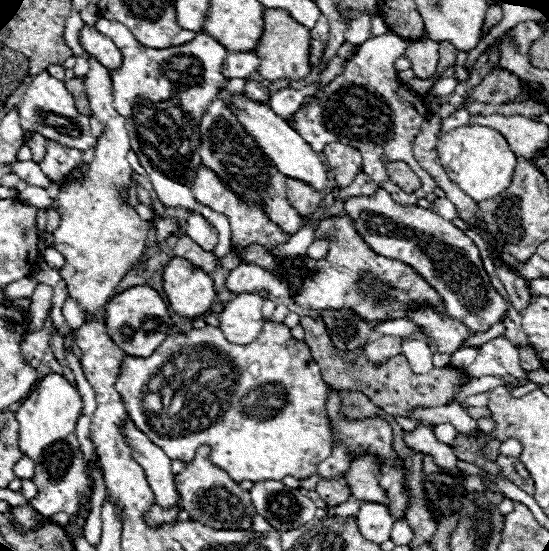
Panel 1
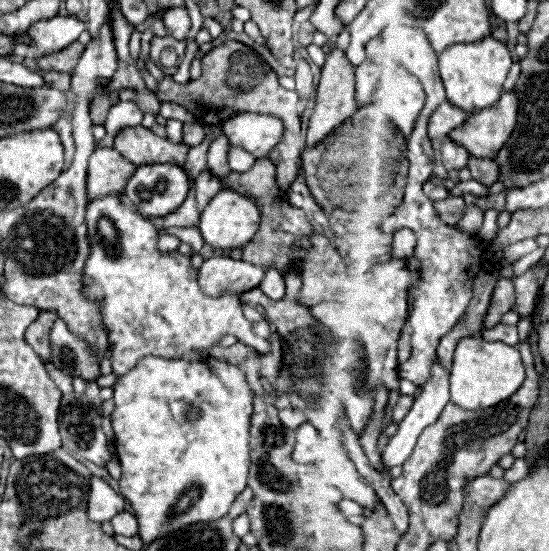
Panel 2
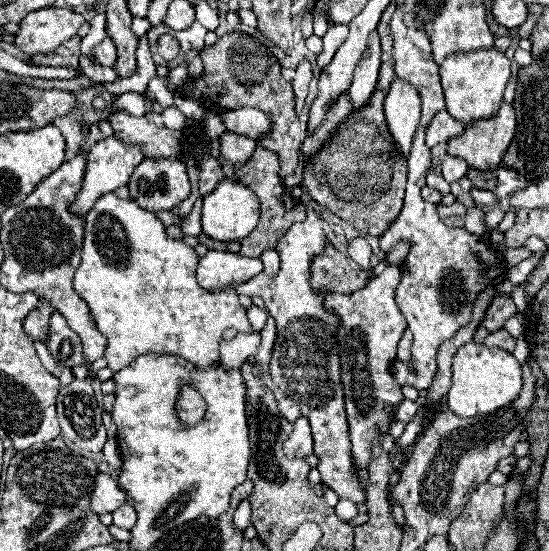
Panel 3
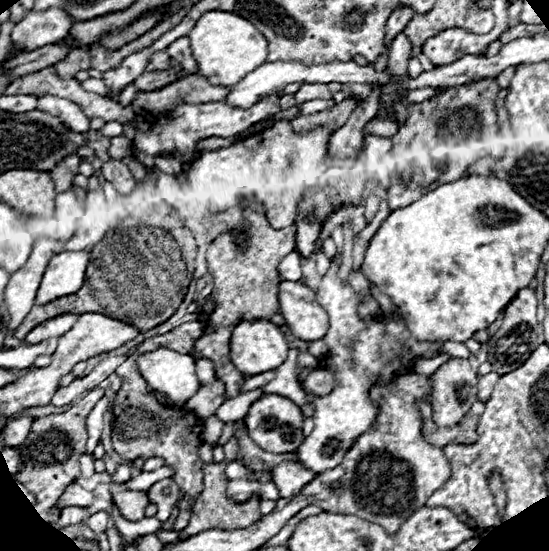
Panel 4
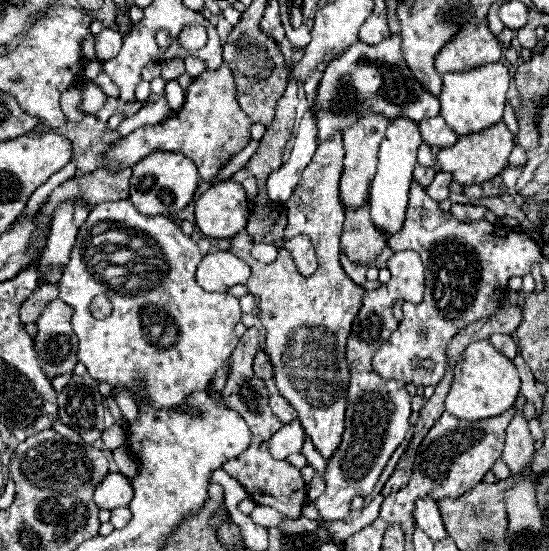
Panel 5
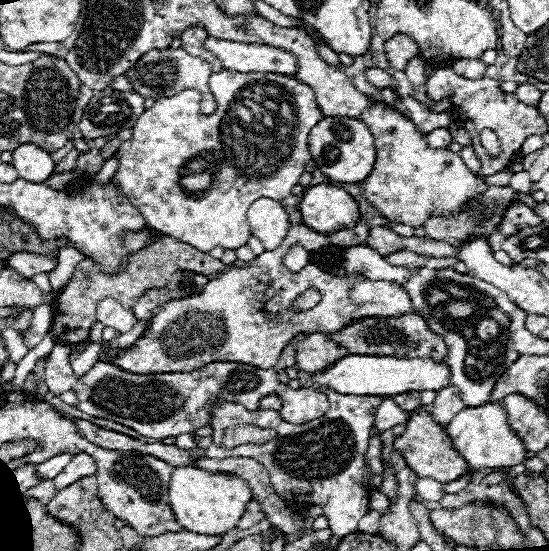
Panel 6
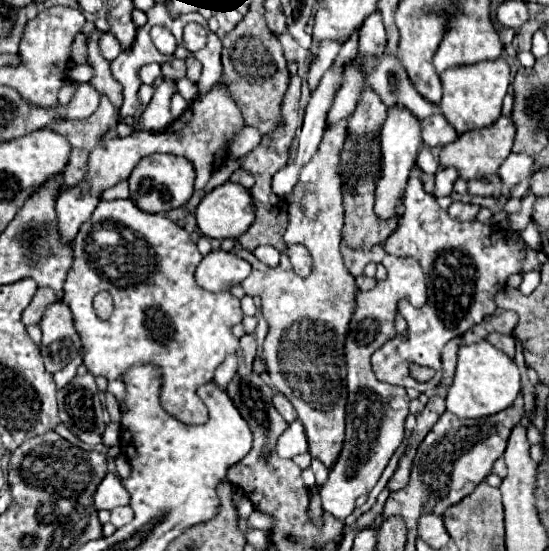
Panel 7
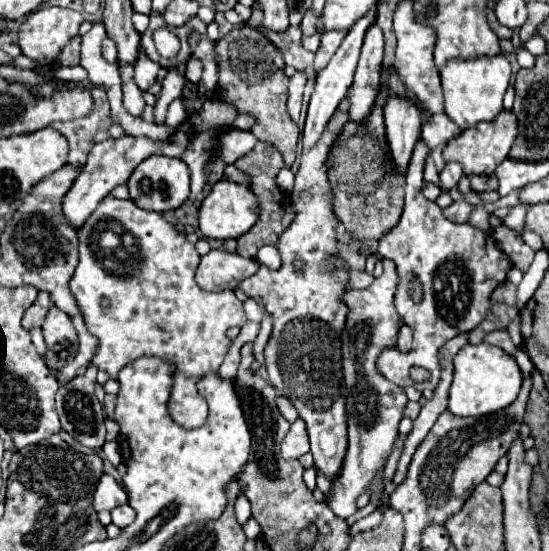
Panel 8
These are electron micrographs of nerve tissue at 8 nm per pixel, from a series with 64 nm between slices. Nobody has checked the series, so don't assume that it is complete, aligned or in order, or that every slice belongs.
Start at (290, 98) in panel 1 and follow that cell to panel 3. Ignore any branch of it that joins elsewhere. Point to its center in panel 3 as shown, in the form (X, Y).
(453, 168)

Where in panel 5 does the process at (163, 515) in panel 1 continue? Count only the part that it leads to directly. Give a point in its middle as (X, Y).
(32, 310)

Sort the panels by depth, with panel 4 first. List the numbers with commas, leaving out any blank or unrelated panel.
4, 2, 3, 8, 7, 5, 6, 1

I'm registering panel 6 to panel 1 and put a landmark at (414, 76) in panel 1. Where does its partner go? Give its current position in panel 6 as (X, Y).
(309, 517)

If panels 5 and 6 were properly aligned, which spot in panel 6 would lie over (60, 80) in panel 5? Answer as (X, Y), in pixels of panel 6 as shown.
(424, 26)

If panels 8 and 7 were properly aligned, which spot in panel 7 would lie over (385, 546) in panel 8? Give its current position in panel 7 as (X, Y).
(385, 546)

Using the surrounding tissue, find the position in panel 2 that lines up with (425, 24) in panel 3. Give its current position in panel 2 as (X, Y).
(425, 18)

